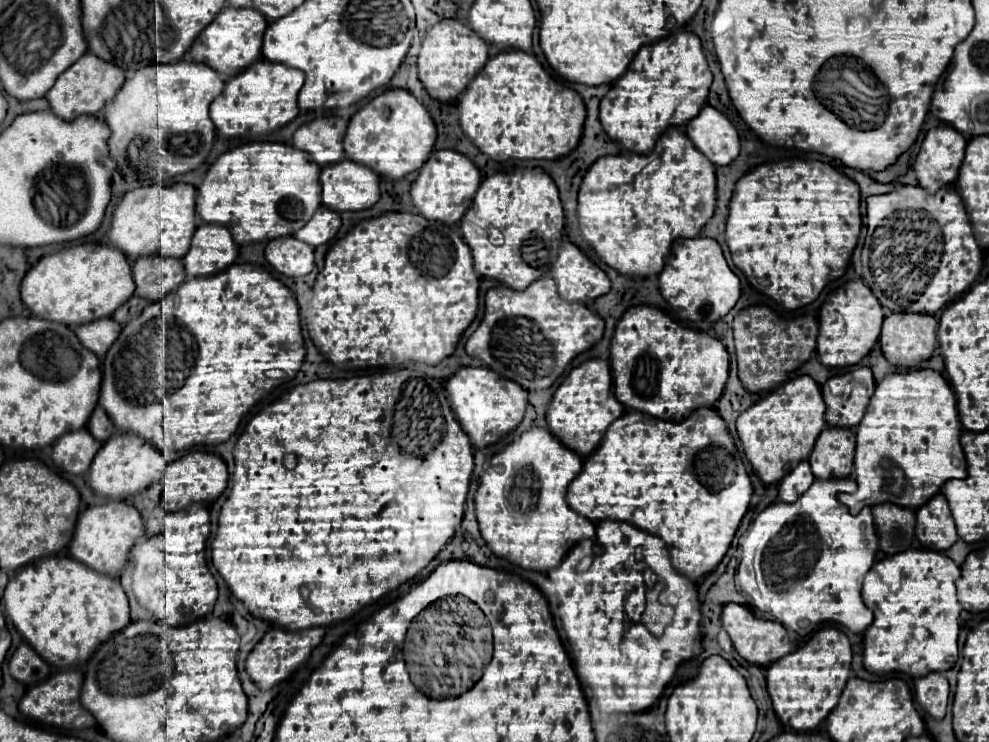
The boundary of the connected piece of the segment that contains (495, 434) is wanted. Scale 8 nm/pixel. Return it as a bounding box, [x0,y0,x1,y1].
[447,367,527,447]

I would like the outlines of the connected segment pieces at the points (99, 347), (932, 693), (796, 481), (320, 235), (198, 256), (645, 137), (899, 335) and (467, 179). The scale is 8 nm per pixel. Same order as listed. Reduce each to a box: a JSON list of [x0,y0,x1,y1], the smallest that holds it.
[[75,317,121,359],[915,673,949,719],[783,461,815,497],[295,205,341,247],[183,225,239,277],[599,33,713,155],[879,313,937,367],[411,151,481,225]]

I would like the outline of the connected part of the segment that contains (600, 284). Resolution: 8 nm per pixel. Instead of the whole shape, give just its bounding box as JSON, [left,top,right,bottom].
[553,241,611,303]

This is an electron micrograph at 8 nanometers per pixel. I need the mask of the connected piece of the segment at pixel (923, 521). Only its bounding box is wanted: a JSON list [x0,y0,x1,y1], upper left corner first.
[915,493,959,551]

